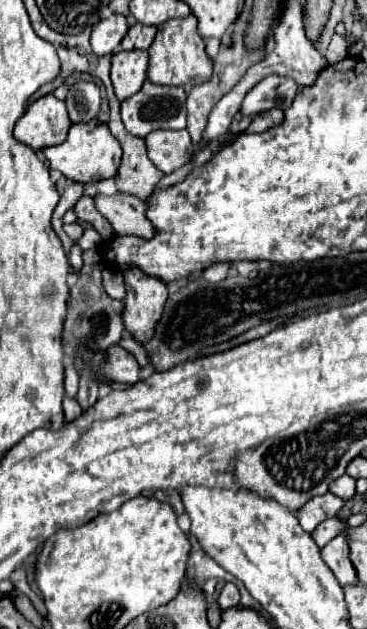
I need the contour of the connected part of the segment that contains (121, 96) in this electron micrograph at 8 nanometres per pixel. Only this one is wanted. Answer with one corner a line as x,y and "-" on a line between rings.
119,51
111,59
111,81
119,101
125,101
147,79
147,51

